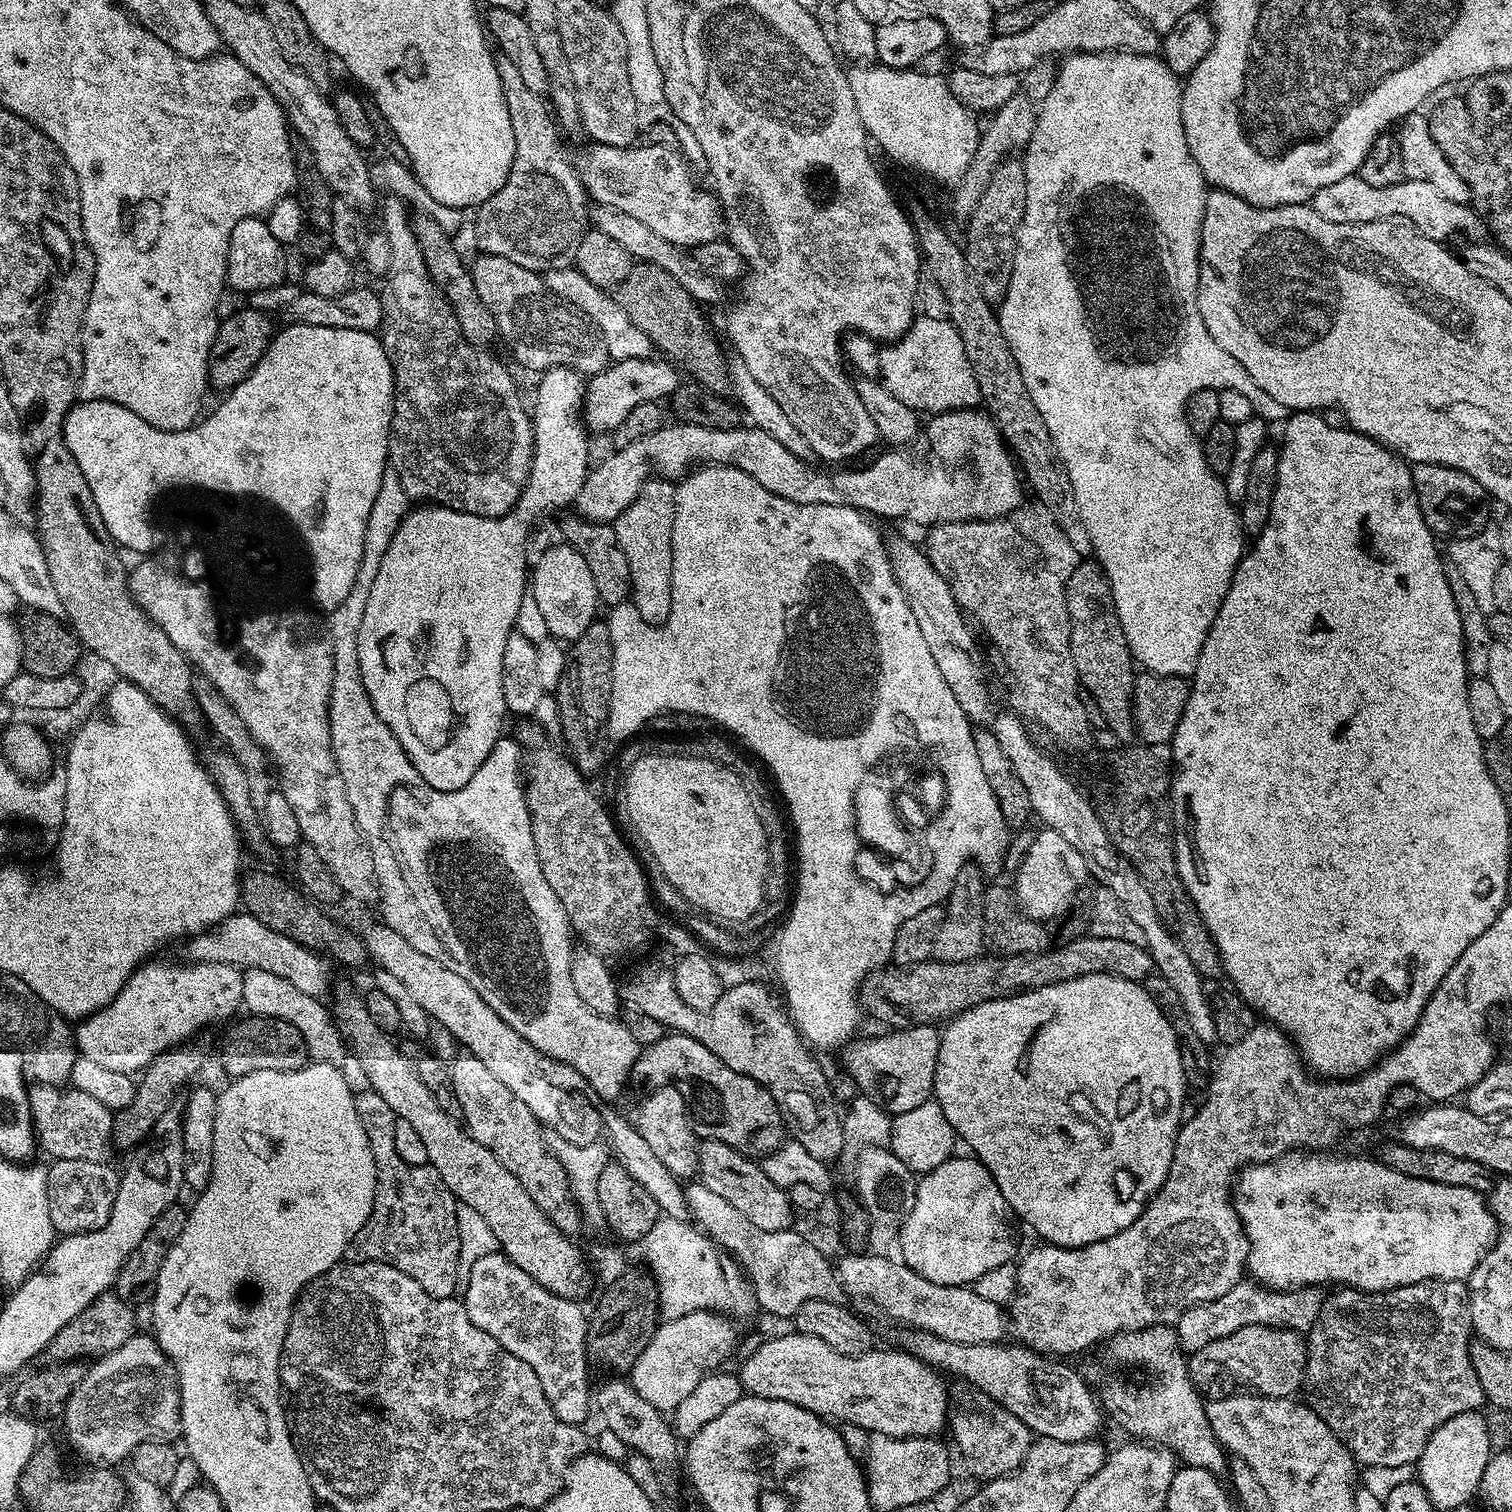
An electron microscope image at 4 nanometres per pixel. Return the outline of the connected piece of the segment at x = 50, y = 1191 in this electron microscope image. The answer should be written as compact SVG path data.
M58 1160L47 1169L48 1185L46 1198L50 1206L50 1222L60 1234L92 1232L105 1227L114 1207L119 1188L118 1172L104 1162L82 1162L81 1160Z

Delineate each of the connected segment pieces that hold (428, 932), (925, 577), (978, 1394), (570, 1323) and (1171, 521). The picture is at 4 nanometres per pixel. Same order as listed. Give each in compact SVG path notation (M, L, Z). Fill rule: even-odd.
M391 466L385 468L382 486L378 490L378 498L374 498L374 506L370 506L370 518L368 519L368 529L364 532L364 549L362 550L362 562L358 566L358 574L354 578L354 586L350 594L346 594L343 603L331 611L328 620L328 629L330 635L330 647L332 649L332 661L334 662L334 678L332 679L332 697L328 699L328 725L330 726L330 742L332 743L332 753L336 759L336 765L340 771L340 776L344 780L344 789L346 798L354 810L354 818L360 827L360 833L364 836L365 844L370 846L372 857L374 858L374 870L376 871L376 882L378 892L381 897L392 900L392 918L390 925L398 934L408 937L411 946L418 950L420 954L426 954L429 958L434 958L435 962L440 962L446 966L447 970L452 970L459 977L466 979L474 986L485 1000L486 1005L494 1010L495 1014L506 1024L518 1032L532 1047L536 1047L542 1054L549 1056L550 1059L560 1060L562 1063L573 1067L589 1083L590 1087L596 1092L601 1101L612 1100L624 1088L624 1083L629 1083L632 1067L636 1065L636 1059L639 1058L642 1046L634 1042L630 1030L626 1030L623 1023L616 1018L605 1018L595 1016L590 1009L584 1005L582 998L578 998L578 993L574 990L574 982L570 978L572 969L572 957L574 947L574 933L571 924L568 923L566 910L562 910L562 902L558 902L558 894L550 890L550 882L542 874L542 866L538 862L538 854L534 846L534 834L530 826L530 814L528 813L528 803L524 797L525 785L522 783L522 749L515 739L502 738L490 750L490 754L482 762L482 766L458 790L443 792L434 790L414 770L410 758L402 750L395 734L378 718L366 690L362 686L360 677L360 663L358 662L358 626L362 622L362 614L366 611L366 598L370 598L370 586L374 586L374 577L378 575L378 566L382 566L382 554L386 554L386 546L394 538L400 523L404 521L405 516L410 511L410 501L406 490L402 490L402 478L398 478L396 471Z
M896 536L893 540L887 541L888 556L892 559L892 573L898 582L898 586L902 590L902 594L906 598L906 602L910 606L910 610L914 614L918 627L922 629L922 639L926 641L926 647L930 649L934 662L938 662L938 670L942 670L942 678L944 679L944 687L950 690L953 704L960 707L961 712L968 715L968 719L973 725L984 726L989 723L990 717L993 715L994 707L988 702L988 688L984 685L984 664L980 661L980 652L976 649L976 640L972 637L968 630L966 618L956 605L952 591L948 586L948 581L941 576L935 567L929 563L927 555L923 551L920 552L908 540Z
M975 1391L972 1402L951 1409L949 1413L949 1429L952 1428L952 1442L947 1445L949 1474L953 1479L964 1475L976 1479L976 1482L995 1480L1000 1476L1011 1475L1020 1468L1025 1460L1029 1447L1032 1445L1034 1434L1020 1418L1014 1416L1012 1411L1006 1410L996 1401L991 1400L981 1391Z
M494 1251L489 1256L478 1258L471 1268L467 1269L466 1280L468 1285L462 1288L462 1303L470 1322L478 1326L478 1330L486 1330L490 1338L494 1338L514 1358L522 1358L534 1374L538 1374L538 1382L542 1388L542 1394L546 1396L554 1414L562 1422L567 1424L583 1425L584 1419L590 1412L590 1384L588 1388L588 1368L590 1361L588 1351L584 1349L586 1334L588 1333L589 1317L584 1316L580 1309L581 1305L575 1300L567 1300L561 1296L550 1294L526 1270L518 1270L514 1262L510 1262L508 1257L499 1251Z
M1078 52L1069 55L1059 65L1054 86L1040 104L1034 134L1022 153L1026 174L1026 210L1024 221L1020 223L1016 234L1016 257L1014 270L1010 274L1010 286L1004 299L999 301L998 315L1002 334L1014 354L1014 362L1018 362L1018 370L1022 370L1026 394L1030 394L1030 402L1038 406L1038 414L1042 414L1042 422L1046 422L1046 430L1056 447L1056 455L1070 478L1070 486L1074 486L1074 498L1078 501L1078 514L1082 514L1082 526L1086 526L1086 531L1090 533L1092 556L1095 563L1104 569L1104 576L1112 588L1116 616L1126 634L1133 661L1141 669L1153 672L1156 676L1188 678L1198 666L1198 654L1202 654L1202 646L1222 606L1222 598L1226 598L1226 590L1230 590L1236 567L1246 551L1246 533L1234 502L1244 498L1244 482L1248 478L1252 459L1265 447L1267 440L1264 439L1268 436L1268 428L1259 418L1235 425L1234 462L1223 480L1209 470L1201 441L1186 422L1184 407L1192 392L1203 388L1229 388L1246 394L1246 398L1252 400L1252 411L1257 417L1265 416L1268 420L1284 422L1290 412L1282 406L1282 402L1278 402L1278 398L1270 398L1270 394L1266 394L1266 390L1262 390L1262 386L1254 382L1254 378L1240 365L1240 361L1233 360L1232 353L1225 352L1220 341L1213 338L1208 329L1209 321L1202 311L1198 297L1200 231L1204 217L1204 200L1209 189L1202 170L1198 170L1198 162L1194 162L1194 154L1190 154L1190 146L1186 146L1180 109L1181 91L1181 77L1173 74L1159 55Z

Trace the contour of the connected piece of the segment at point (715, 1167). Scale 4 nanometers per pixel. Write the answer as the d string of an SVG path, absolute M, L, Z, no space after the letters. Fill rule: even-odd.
M700 1140L696 1162L699 1183L704 1184L706 1190L714 1190L714 1194L718 1194L718 1198L726 1198L726 1202L730 1202L730 1206L734 1206L734 1210L738 1210L738 1214L743 1214L749 1222L754 1222L754 1226L759 1226L762 1230L782 1230L793 1227L794 1209L788 1200L787 1191L779 1188L774 1182L770 1182L770 1178L766 1178L766 1174L760 1169L759 1163L753 1157L742 1155L735 1146L726 1142Z

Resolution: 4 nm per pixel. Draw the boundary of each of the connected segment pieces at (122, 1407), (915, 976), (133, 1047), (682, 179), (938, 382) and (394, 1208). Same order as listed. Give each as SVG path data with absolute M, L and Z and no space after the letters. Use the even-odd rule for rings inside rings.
M134 1334L122 1346L118 1346L118 1350L109 1352L107 1359L104 1360L100 1367L88 1376L87 1381L80 1387L79 1392L76 1392L72 1397L71 1407L68 1408L68 1422L70 1424L70 1431L72 1431L72 1442L75 1444L72 1450L75 1455L81 1456L82 1459L88 1460L89 1465L92 1466L116 1466L119 1460L127 1461L131 1457L132 1452L138 1446L142 1446L142 1442L172 1442L181 1435L180 1430L180 1383L176 1381L176 1365L169 1360L168 1355L162 1351L156 1344L155 1339L151 1335L140 1336Z
M1083 935L1061 948L1052 946L1047 952L1031 956L981 954L972 960L953 964L943 964L938 959L929 958L921 964L911 964L909 968L885 966L871 972L860 983L858 999L867 1015L869 1012L874 1019L888 1024L884 1026L895 1030L923 1024L936 1026L982 1002L1010 998L1032 988L1054 986L1058 982L1090 974L1106 974L1137 982L1143 982L1146 977L1153 975L1152 959L1147 948L1134 942L1121 942L1118 938Z
M156 962L137 968L107 1007L87 1017L79 1025L81 1028L75 1029L75 1047L80 1056L106 1066L106 1070L140 1074L165 1052L191 1041L199 1028L237 1015L244 985L241 969L218 962L152 963Z
M595 142L587 146L589 148L574 156L574 167L585 193L595 203L614 206L614 210L638 218L638 222L654 230L654 234L685 250L695 250L721 235L719 200L692 181L690 165L675 147L652 144L649 148L615 148Z
M936 316L913 319L908 333L891 346L880 348L881 368L879 379L884 388L898 402L910 406L917 414L935 414L960 408L975 408L981 403L978 382L970 362L966 362L966 350L962 350L962 338L954 330L951 320Z
M392 1162L388 1172L389 1176L377 1175L372 1213L352 1241L346 1253L347 1259L357 1264L367 1260L389 1264L414 1278L426 1294L439 1300L455 1297L458 1292L456 1279L462 1276L456 1197L446 1182L435 1174L420 1176L424 1174L417 1174L396 1162Z

